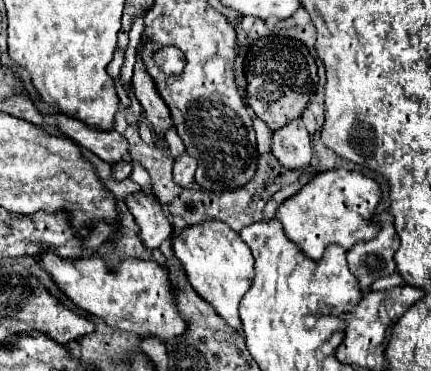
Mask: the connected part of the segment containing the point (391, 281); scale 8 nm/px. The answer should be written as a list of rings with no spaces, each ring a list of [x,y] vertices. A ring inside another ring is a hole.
[[[394,271],[394,275],[388,275],[388,277],[384,277],[384,279],[378,279],[378,281],[372,285],[372,289],[392,289],[392,287],[398,287],[398,285],[402,285],[402,277]]]

